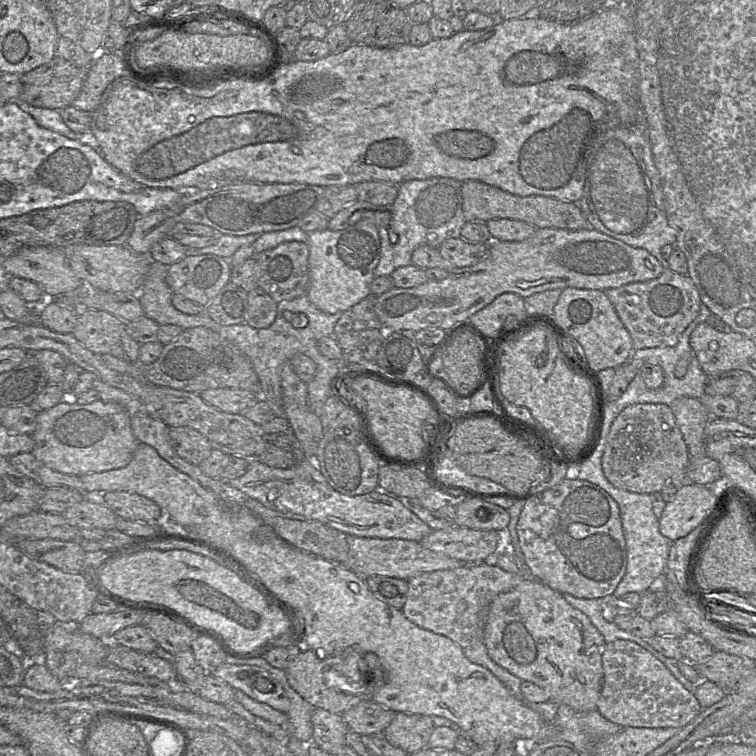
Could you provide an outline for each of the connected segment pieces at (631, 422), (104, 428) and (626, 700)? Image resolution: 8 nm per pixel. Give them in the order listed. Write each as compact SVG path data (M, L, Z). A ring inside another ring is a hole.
M638 403L625 407L612 422L606 438L601 467L607 480L615 487L633 493L660 492L665 485L679 488L686 482L689 454L675 416L667 404Z
M71 398L41 411L37 417L32 454L49 468L74 476L126 467L140 444L132 433L123 407L102 399L80 405Z
M620 639L607 643L602 665L603 684L597 710L621 727L681 729L702 709L694 694L659 659L635 642Z

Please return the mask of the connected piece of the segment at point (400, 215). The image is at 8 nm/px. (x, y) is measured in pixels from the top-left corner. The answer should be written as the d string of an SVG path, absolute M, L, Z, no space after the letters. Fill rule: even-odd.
M433 177L413 179L399 185L397 197L390 205L390 222L379 227L381 257L374 277L389 276L397 268L412 264L412 253L420 246L439 248L445 240L461 237L461 229L466 223L462 210L463 182Z

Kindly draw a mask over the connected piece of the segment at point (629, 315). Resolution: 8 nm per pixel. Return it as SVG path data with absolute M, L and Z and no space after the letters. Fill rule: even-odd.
M665 268L655 279L603 291L630 333L634 349L674 346L682 332L697 317L702 303L692 279L670 268Z

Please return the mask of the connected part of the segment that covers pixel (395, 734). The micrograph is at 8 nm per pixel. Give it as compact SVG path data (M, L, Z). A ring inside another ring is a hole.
M396 713L382 736L408 755L428 747L435 725L430 716Z

